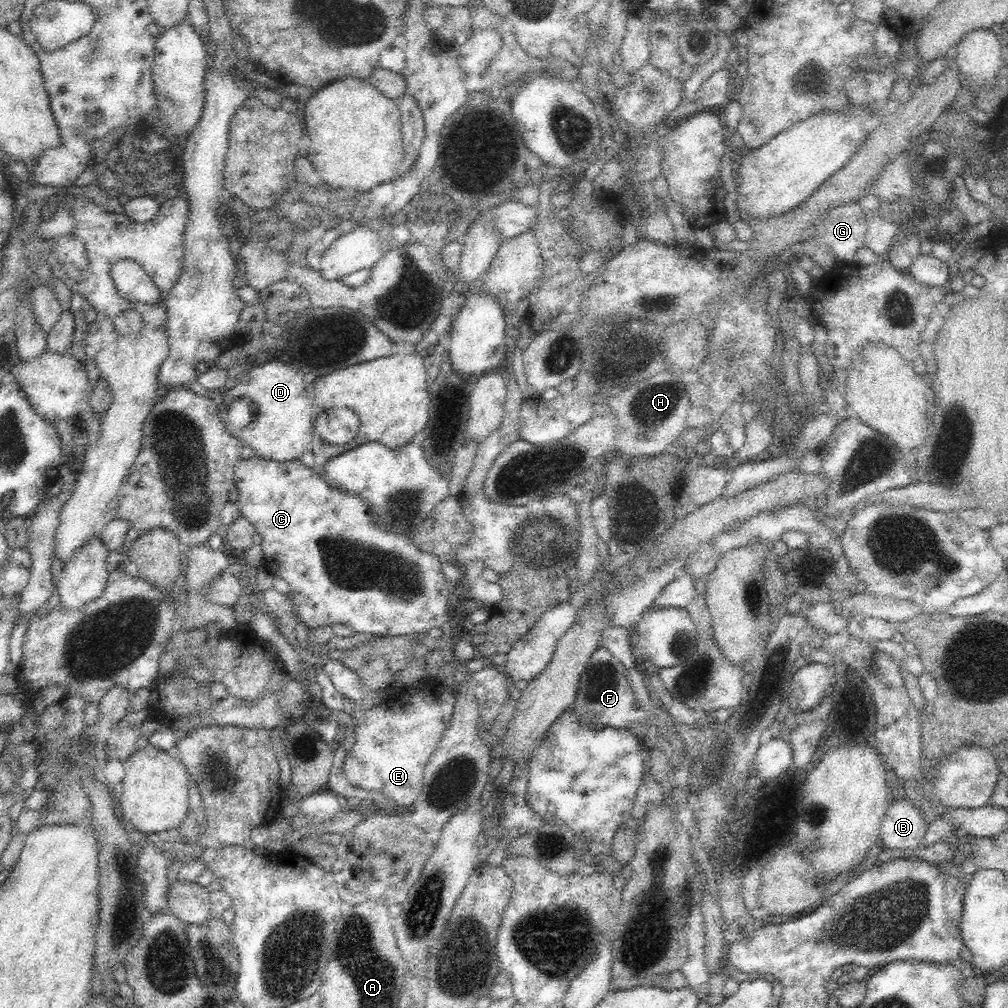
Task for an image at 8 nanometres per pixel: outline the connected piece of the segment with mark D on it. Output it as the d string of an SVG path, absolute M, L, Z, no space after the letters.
M266 361L256 367L248 367L240 383L222 395L227 410L232 408L230 401L233 399L246 398L250 402L254 419L244 427L233 425L229 419L225 427L243 446L250 446L258 457L278 462L300 459L312 440L312 398L306 391L304 374L298 370L284 362Z

